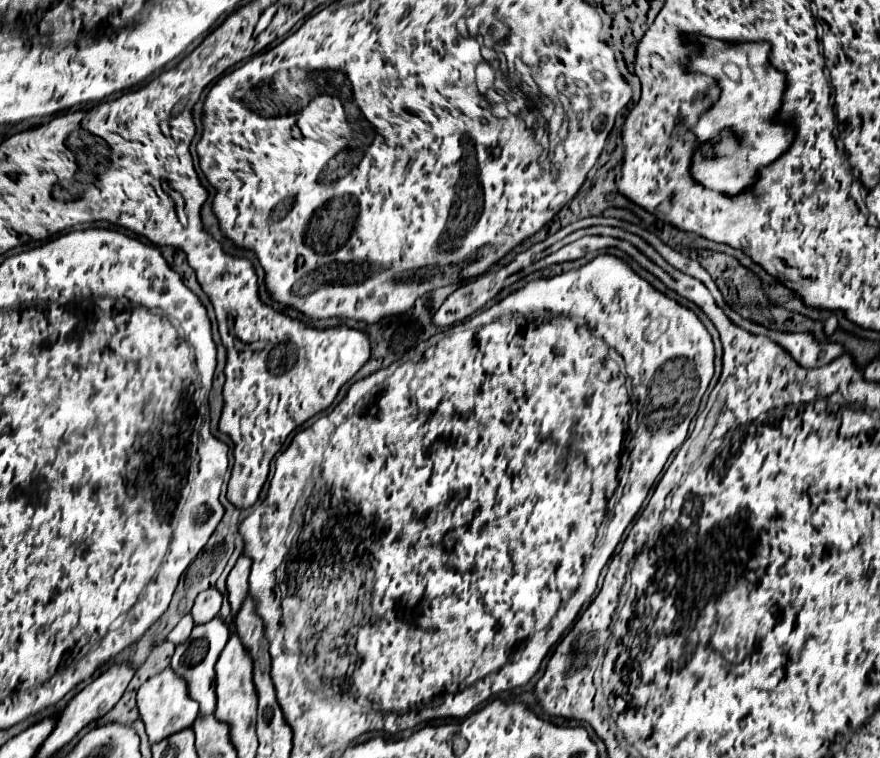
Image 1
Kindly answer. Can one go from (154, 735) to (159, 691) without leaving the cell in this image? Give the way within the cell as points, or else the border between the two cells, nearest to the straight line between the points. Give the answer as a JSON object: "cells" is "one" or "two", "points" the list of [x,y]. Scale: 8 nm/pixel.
{"cells":"one","points":[[163,713]]}

